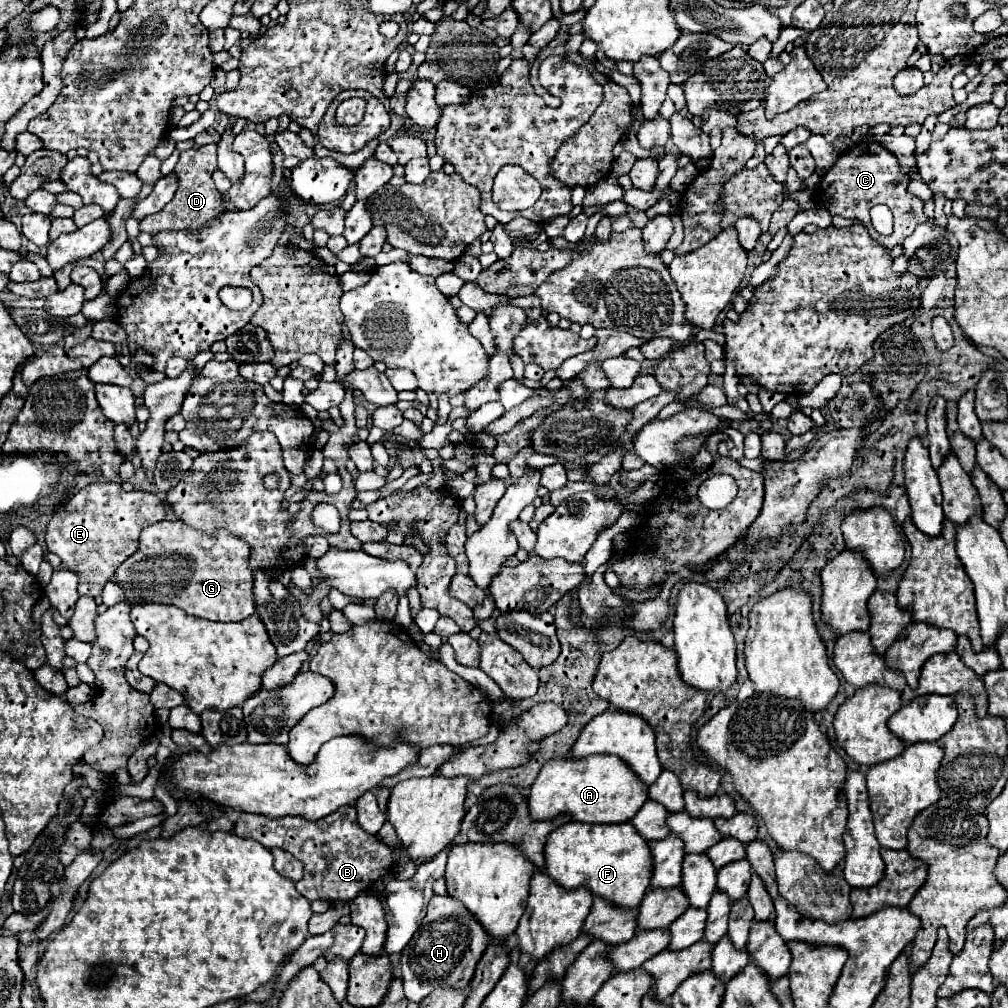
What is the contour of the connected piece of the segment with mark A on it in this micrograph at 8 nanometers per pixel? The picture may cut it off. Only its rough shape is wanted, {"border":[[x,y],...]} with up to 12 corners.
{"border":[[613,755],[549,761],[529,815],[625,823],[647,791]]}

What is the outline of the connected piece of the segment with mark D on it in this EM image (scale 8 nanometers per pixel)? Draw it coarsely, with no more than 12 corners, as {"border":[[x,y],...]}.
{"border":[[217,143],[181,151],[175,197],[139,221],[151,237],[195,233],[223,213]]}

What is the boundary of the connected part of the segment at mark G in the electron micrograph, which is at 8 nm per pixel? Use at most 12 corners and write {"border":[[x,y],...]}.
{"border":[[181,521],[141,531],[125,603],[211,621],[255,611],[249,545]]}

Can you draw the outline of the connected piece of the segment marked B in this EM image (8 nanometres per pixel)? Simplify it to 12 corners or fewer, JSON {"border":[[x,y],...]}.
{"border":[[355,807],[317,823],[241,813],[233,833],[297,857],[309,901],[353,901],[393,867]]}

